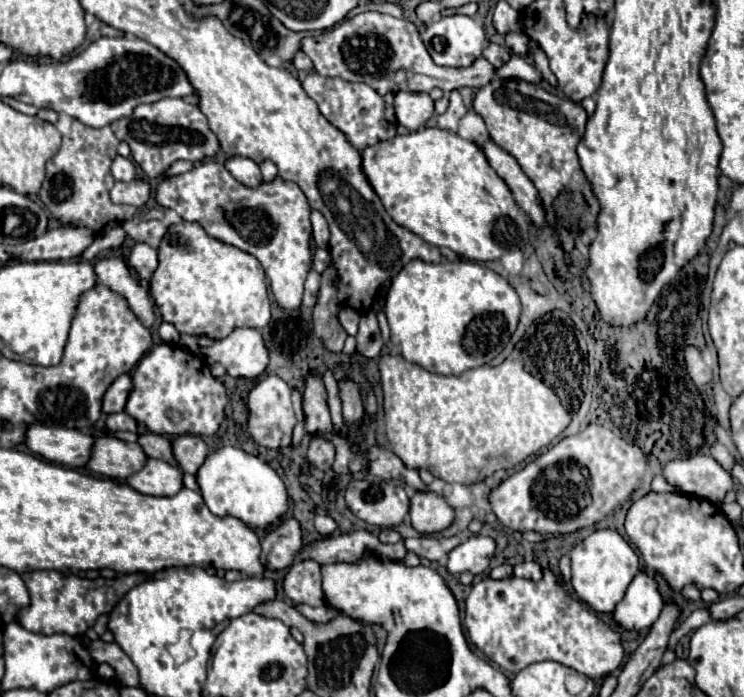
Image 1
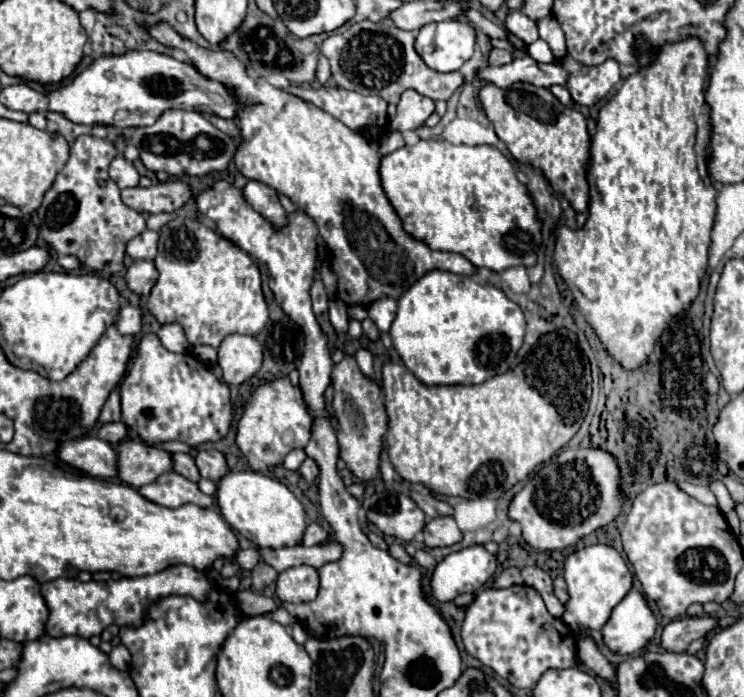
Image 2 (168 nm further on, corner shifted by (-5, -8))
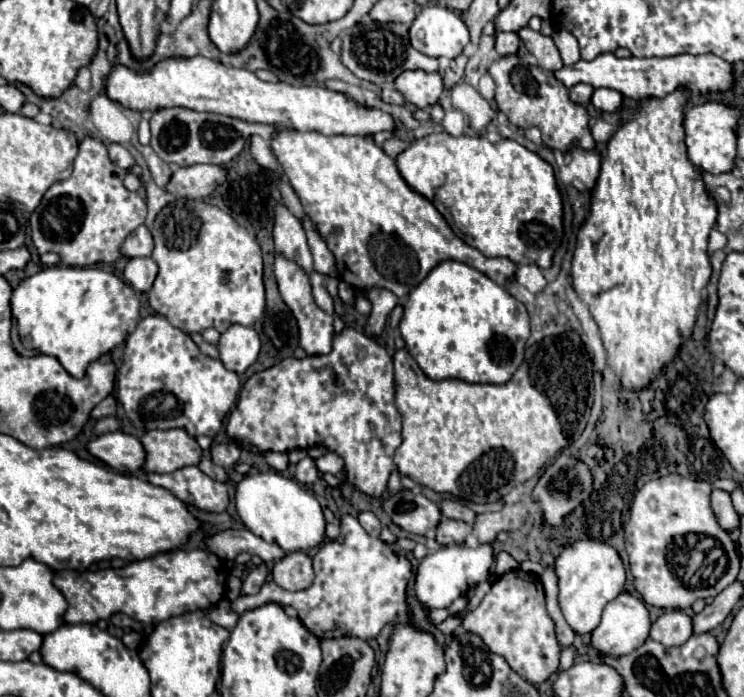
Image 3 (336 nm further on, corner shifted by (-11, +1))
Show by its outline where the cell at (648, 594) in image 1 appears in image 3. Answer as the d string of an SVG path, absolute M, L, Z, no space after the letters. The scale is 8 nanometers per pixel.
M624 591L604 607L602 621L592 631L592 645L600 653L606 653L606 655L626 655L626 653L632 653L636 647L640 647L648 639L650 627L652 627L652 621L650 621L650 613L648 613L644 601L640 597Z

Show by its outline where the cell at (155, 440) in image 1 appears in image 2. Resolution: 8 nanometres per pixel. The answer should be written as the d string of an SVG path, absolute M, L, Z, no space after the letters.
M174 454L174 472L186 476L192 482L200 480L200 472L198 472L194 458L190 454Z

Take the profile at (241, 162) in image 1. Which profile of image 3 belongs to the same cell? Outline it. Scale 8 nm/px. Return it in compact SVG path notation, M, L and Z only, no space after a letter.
M276 203L276 219L274 219L274 245L276 251L288 259L294 259L306 273L312 267L312 255L306 245L306 235L298 217L294 217L284 203Z

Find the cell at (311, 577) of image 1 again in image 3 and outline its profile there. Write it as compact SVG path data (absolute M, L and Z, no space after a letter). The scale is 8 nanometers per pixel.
M288 553L284 559L276 561L272 569L274 581L288 589L288 591L302 591L312 585L314 569L312 569L312 557L308 553Z

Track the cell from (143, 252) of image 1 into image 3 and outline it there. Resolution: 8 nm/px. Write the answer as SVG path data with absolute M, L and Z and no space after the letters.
M134 257L124 269L124 279L136 291L148 291L158 275L158 265L152 257Z

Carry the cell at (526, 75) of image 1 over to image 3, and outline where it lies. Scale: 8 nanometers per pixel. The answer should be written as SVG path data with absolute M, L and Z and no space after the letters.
M602 87L592 93L592 105L602 111L616 111L620 107L620 103L622 103L622 93L618 93L614 89Z

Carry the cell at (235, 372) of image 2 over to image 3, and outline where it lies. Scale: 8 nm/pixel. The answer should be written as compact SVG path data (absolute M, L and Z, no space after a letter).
M232 325L226 333L222 333L218 349L224 367L242 375L258 359L260 337L256 335L254 327Z

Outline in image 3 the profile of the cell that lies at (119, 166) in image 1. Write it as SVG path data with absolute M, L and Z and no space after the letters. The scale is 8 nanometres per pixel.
M112 143L112 145L108 147L108 151L110 151L112 163L116 163L118 167L122 167L122 169L126 169L126 171L136 163L134 157L130 155L130 151L128 151L124 145L120 145L120 143Z

